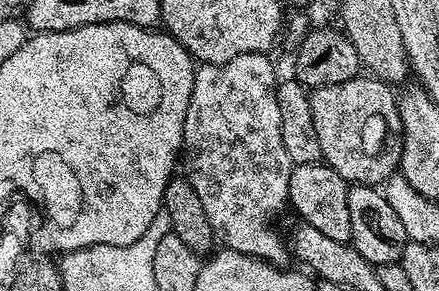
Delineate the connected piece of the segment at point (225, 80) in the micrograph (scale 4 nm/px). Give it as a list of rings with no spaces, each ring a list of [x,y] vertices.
[[[247,53],[235,57],[226,63],[206,63],[198,66],[193,72],[193,88],[191,89],[191,97],[189,104],[185,110],[185,120],[183,121],[183,133],[181,134],[181,142],[183,144],[183,167],[185,163],[184,174],[187,176],[191,189],[195,189],[199,201],[203,201],[203,209],[207,213],[210,223],[225,238],[224,246],[230,251],[238,251],[244,255],[250,255],[255,259],[263,259],[267,263],[274,265],[284,264],[287,259],[287,245],[281,241],[281,235],[272,227],[269,222],[280,213],[284,207],[290,206],[289,202],[289,180],[286,178],[287,167],[284,162],[277,163],[283,159],[281,146],[281,129],[280,129],[280,111],[277,104],[277,96],[275,94],[275,80],[273,81],[273,63],[269,60],[270,56],[265,53]]]

